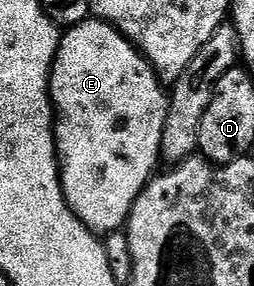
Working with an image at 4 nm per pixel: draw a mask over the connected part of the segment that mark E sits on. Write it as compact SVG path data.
M92 17L83 20L79 25L68 28L61 36L61 43L57 46L57 56L53 59L53 67L49 70L49 98L55 112L56 127L55 138L57 141L57 161L61 168L61 192L65 195L65 202L69 208L77 214L79 221L87 225L87 229L98 237L106 237L115 231L120 231L129 222L129 214L143 189L149 184L155 172L157 163L162 162L161 142L163 141L163 125L167 121L167 109L169 108L169 95L153 66L146 61L144 55L133 46L132 41L119 29L115 29L110 23L102 19Z

